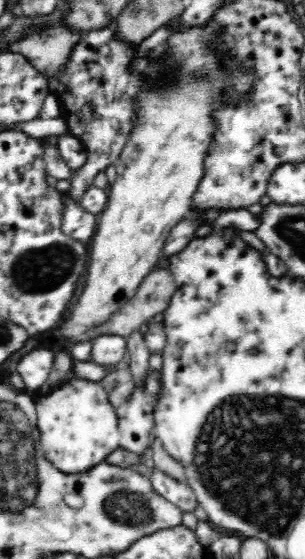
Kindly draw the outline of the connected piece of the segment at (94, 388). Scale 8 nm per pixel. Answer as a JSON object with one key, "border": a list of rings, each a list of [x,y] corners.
{"border":[[[88,379],[69,380],[64,386],[50,391],[45,395],[35,397],[36,408],[38,409],[39,433],[42,448],[51,464],[56,464],[56,469],[64,472],[64,475],[86,475],[88,470],[104,464],[104,460],[118,448],[122,448],[120,442],[119,417],[116,407],[110,402],[109,394],[99,382],[92,382]]]}

